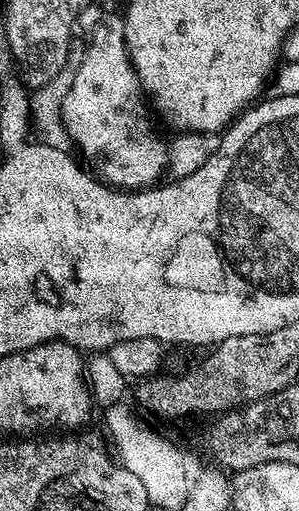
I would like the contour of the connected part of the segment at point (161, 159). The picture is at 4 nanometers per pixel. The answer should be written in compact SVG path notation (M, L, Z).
M104 16L100 25L89 34L89 40L91 42L88 43L75 74L70 74L67 94L63 96L63 126L70 140L80 145L85 156L93 154L99 160L98 172L112 186L145 187L154 184L166 169L168 172L169 149L167 153L166 143L159 138L159 133L151 122L148 102L139 86L131 56L127 54L122 20L118 16Z

